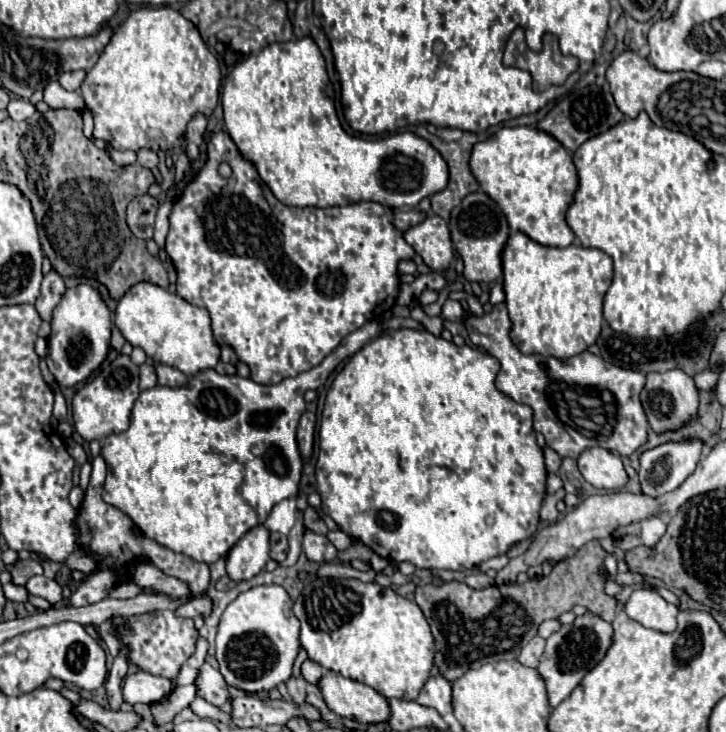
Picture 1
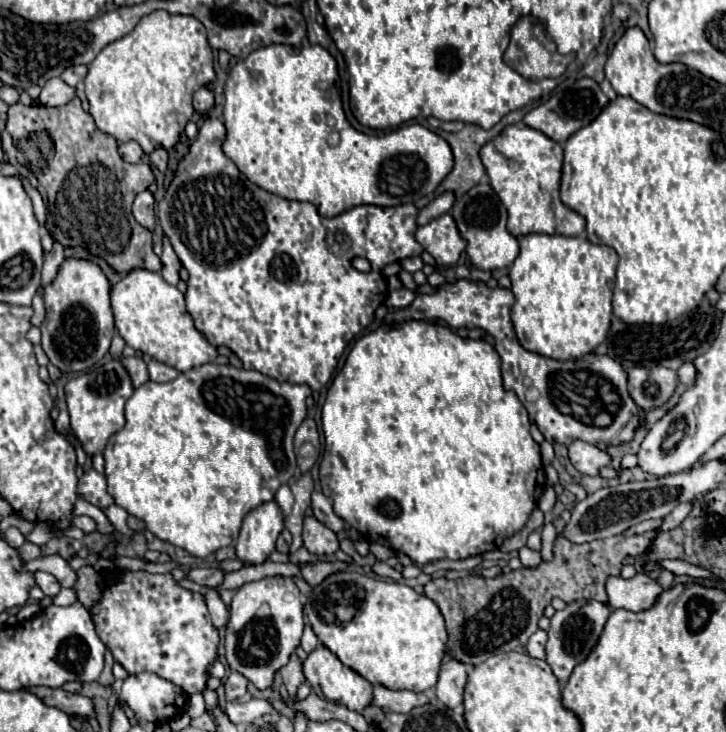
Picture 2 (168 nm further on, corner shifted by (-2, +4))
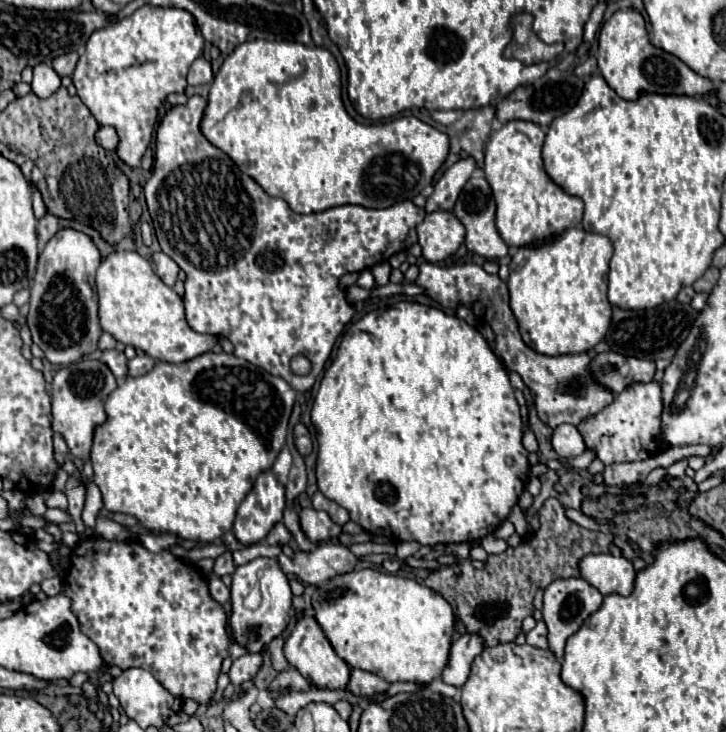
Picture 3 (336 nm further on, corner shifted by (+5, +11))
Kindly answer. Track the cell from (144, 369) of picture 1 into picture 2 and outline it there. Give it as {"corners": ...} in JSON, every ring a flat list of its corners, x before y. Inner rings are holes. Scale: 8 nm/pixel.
{"corners":[[120,358,120,362,124,364,124,368,128,370,130,374,130,380,132,380,132,386,138,388,140,384,148,382,148,372,146,372,146,364,142,358]]}

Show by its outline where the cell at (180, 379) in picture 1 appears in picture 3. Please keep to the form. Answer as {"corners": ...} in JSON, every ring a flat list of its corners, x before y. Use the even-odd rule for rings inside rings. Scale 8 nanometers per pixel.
{"corners":[[137,355,135,359,131,359,129,361,129,375,131,377,139,377,139,375,145,375,145,373,149,373,151,369,153,369,153,365,155,365,157,361,153,359,153,357,149,357,149,355]]}

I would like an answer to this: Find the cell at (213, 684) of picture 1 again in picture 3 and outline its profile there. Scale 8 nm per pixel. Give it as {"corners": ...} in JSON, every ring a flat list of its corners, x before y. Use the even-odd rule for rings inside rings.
{"corners":[[247,653,247,655,233,661,233,665,229,669,229,679,235,687,239,687,243,681,255,677,259,667,261,667,261,655,249,655]]}

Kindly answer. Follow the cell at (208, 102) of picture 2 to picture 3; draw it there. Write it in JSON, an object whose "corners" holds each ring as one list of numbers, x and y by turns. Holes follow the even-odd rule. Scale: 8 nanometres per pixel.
{"corners":[[203,57,195,59,191,69,189,69,189,75,187,75,187,83,189,85,203,85,203,83,209,83,213,79,213,73,211,73,211,65,209,61,205,61]]}

